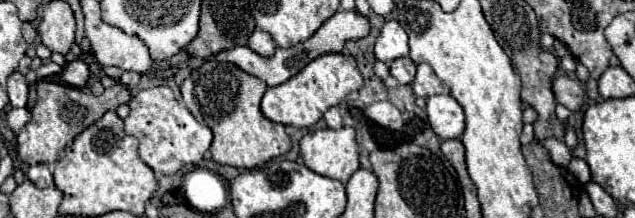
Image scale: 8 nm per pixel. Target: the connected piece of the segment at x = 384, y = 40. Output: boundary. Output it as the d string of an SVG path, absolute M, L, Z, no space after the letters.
M387 21L375 43L375 57L385 63L405 55L409 55L405 29L397 21Z

